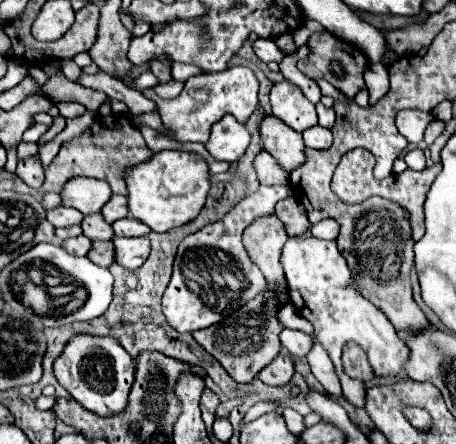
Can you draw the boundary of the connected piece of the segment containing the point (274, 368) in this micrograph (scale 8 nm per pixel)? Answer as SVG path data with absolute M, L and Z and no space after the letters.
M279 354L269 366L265 366L259 372L259 380L263 380L269 386L285 386L295 372L293 358L287 354Z

